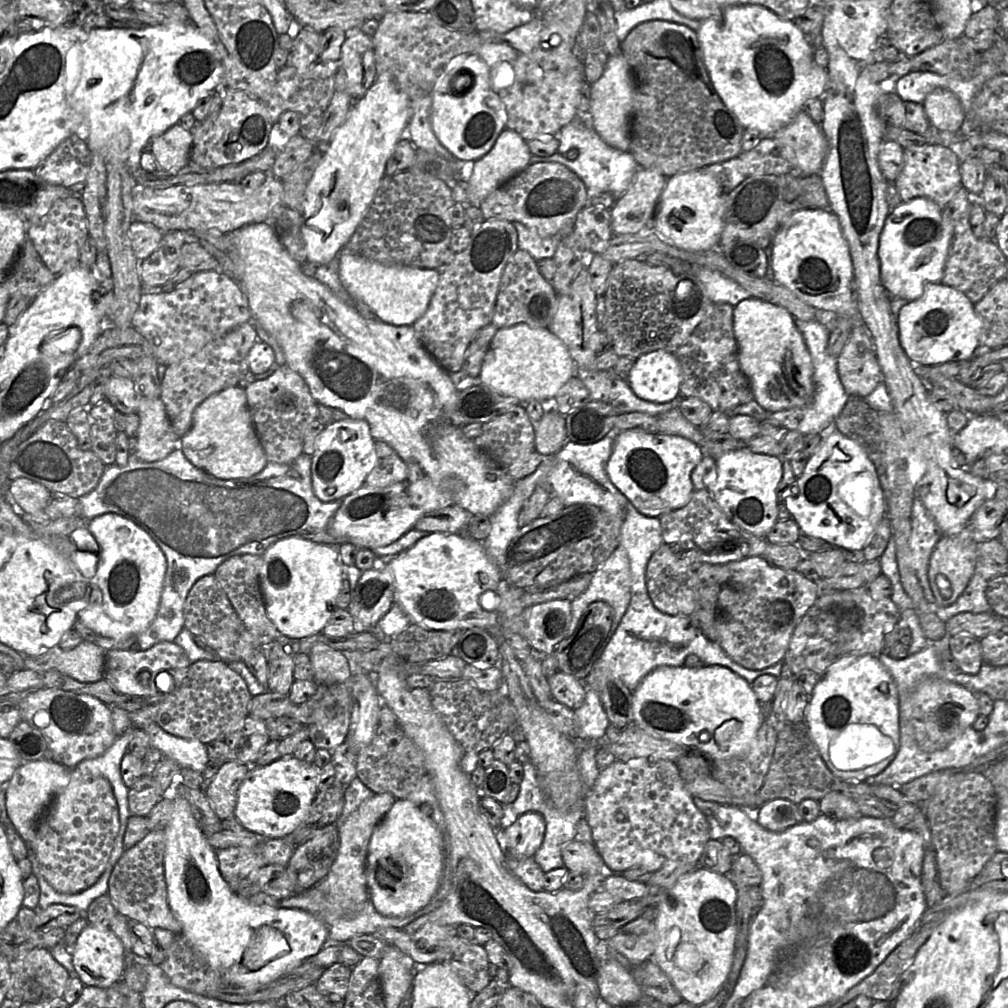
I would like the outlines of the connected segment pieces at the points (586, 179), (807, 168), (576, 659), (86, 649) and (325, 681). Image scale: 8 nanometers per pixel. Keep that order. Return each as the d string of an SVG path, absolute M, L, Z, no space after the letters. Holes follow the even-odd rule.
M579 105L576 117L558 132L557 138L559 141L559 147L557 151L562 154L562 165L568 167L568 169L574 172L582 180L586 186L588 198L590 198L590 196L609 192L616 198L616 200L619 199L630 186L635 172L641 168L635 160L634 156L629 151L621 151L609 146L598 135L598 133L593 128L591 114L584 114L583 112L580 112ZM573 148L578 150L577 158L574 160L567 159L565 154Z
M803 109L795 118L773 136L780 144L781 156L788 161L793 170L801 175L819 175L828 150L828 142L821 125L815 123Z
M606 601L593 602L589 612L579 631L562 640L553 651L558 670L583 681L600 658L614 620L614 610Z
M82 641L78 646L71 650L62 651L53 658L53 665L50 670L57 670L67 676L70 676L80 682L97 682L105 677L106 652L98 645Z
M317 642L309 655L314 669L313 679L319 685L333 685L349 679L349 661L342 651Z

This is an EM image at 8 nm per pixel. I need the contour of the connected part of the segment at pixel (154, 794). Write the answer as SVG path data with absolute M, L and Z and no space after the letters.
M153 775L142 776L128 791L131 815L147 816L161 798Z

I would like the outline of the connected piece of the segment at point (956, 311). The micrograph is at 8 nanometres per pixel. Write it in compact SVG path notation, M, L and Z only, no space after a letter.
M929 283L923 295L905 303L897 314L899 340L914 365L934 366L969 361L980 346L982 321L971 300L944 283Z

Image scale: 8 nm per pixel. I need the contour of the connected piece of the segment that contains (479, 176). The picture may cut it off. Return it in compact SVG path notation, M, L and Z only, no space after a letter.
M505 128L488 153L474 163L464 163L460 179L469 182L469 204L465 205L479 207L489 194L524 170L530 164L531 157L528 142L515 131Z

